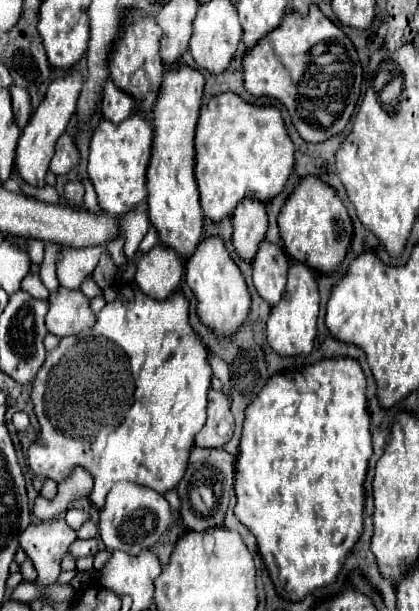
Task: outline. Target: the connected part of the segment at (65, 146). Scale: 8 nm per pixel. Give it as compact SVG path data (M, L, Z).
M62 134L60 140L56 142L56 154L50 162L50 172L54 172L56 176L60 174L68 174L70 170L78 168L80 164L80 152L72 140L70 134Z

